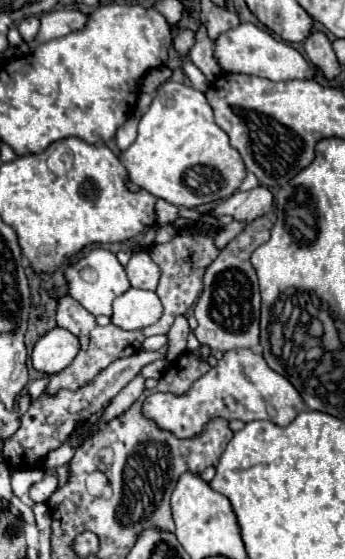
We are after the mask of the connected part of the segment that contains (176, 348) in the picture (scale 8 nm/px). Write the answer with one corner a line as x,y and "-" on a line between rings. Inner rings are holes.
177,316
177,320
173,322
171,330
167,332
167,352
165,352
165,360
173,362
177,356
181,356
187,350
187,334
189,334
189,324
185,316

